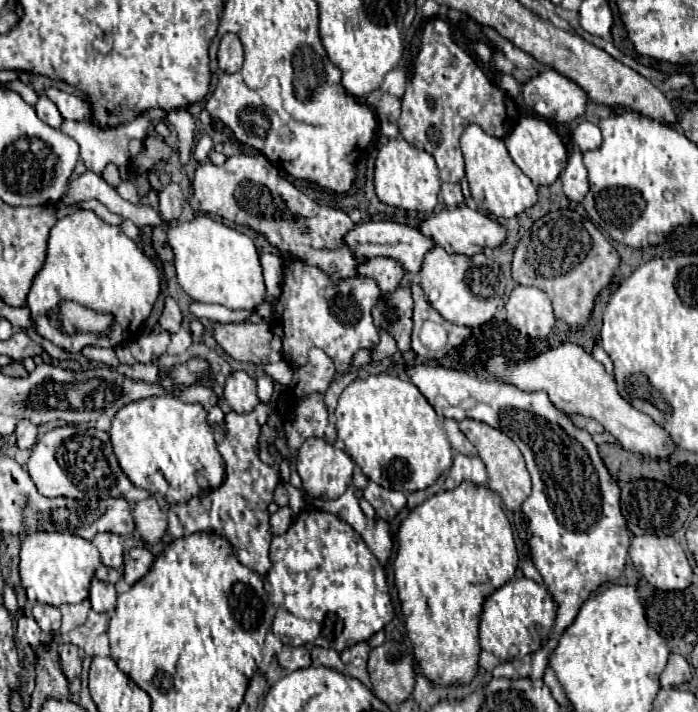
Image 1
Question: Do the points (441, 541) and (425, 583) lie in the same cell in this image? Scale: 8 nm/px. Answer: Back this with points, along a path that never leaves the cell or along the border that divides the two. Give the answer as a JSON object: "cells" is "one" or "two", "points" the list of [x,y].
{"cells":"one","points":[[428,573]]}

